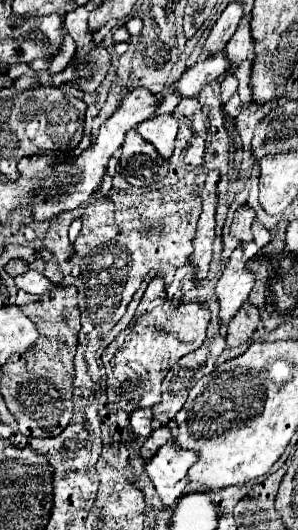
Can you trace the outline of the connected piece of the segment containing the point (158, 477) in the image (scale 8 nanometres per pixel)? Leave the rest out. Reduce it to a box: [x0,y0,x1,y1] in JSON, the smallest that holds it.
[146,440,198,506]

